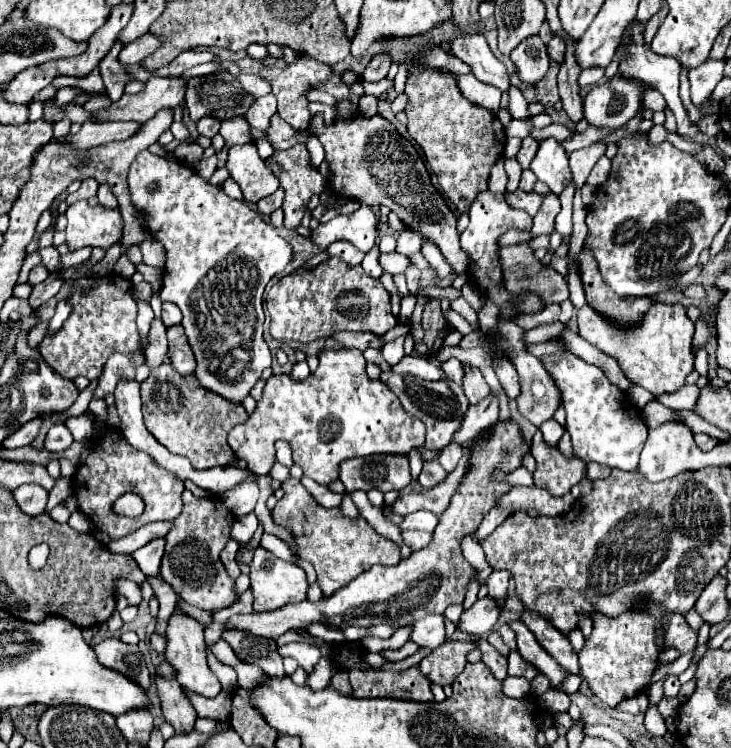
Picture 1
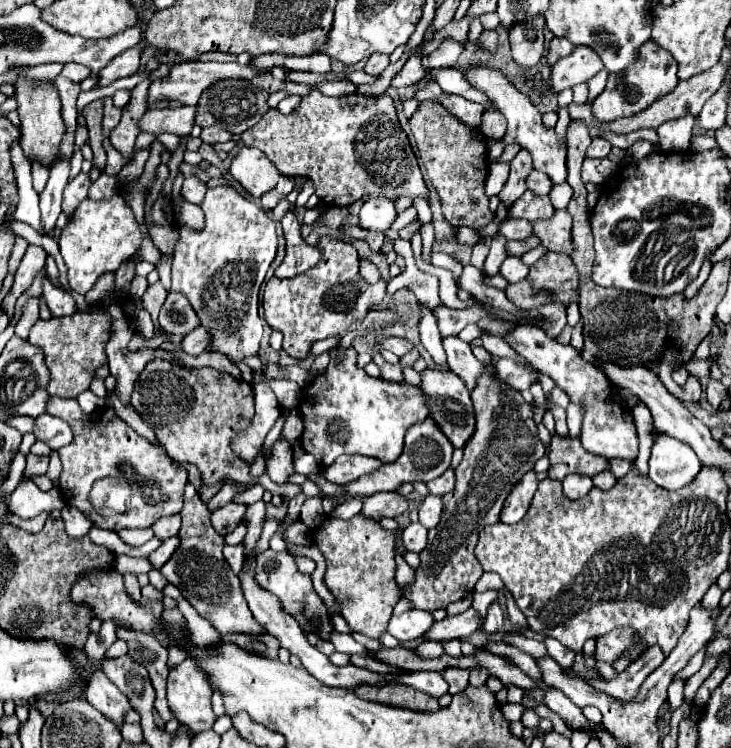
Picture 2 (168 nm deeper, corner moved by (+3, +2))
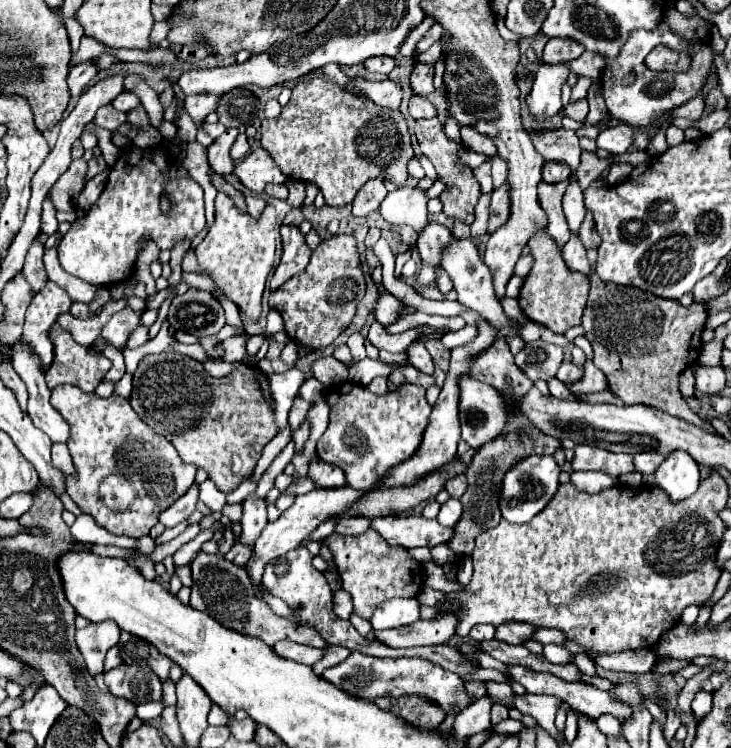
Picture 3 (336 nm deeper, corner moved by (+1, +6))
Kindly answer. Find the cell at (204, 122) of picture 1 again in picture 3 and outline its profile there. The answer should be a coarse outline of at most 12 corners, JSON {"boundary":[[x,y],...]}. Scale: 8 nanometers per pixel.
{"boundary":[[228,128],[208,146],[212,170],[226,176],[234,170],[230,146],[238,136]]}

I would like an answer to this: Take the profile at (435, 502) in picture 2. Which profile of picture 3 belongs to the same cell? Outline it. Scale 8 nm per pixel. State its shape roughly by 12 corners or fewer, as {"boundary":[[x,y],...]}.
{"boundary":[[446,500],[436,520],[454,526],[462,514],[460,500]]}

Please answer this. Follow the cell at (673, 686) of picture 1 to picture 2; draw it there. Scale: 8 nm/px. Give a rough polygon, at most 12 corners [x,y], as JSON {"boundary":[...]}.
{"boundary":[[708,644],[698,651],[674,680],[687,680],[701,668]]}

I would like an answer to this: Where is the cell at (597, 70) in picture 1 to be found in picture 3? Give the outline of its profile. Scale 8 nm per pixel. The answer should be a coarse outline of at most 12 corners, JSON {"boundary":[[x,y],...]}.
{"boundary":[[587,98],[570,102],[562,112],[582,122],[589,112]]}

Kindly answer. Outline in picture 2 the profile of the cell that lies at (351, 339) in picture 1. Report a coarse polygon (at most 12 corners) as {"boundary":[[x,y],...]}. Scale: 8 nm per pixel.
{"boundary":[[386,338],[382,348],[404,356],[412,346],[404,338]]}

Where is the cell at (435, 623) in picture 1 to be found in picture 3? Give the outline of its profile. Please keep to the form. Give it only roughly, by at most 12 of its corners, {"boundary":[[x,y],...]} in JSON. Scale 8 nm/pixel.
{"boundary":[[416,598],[384,602],[370,622],[374,630],[420,620]]}

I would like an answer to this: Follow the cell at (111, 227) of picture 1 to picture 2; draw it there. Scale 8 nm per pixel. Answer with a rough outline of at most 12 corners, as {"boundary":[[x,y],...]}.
{"boundary":[[124,192],[84,200],[58,244],[86,294],[142,244]]}

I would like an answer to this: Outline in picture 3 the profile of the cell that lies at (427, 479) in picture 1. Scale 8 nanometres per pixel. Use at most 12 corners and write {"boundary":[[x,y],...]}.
{"boundary":[[456,474],[446,482],[450,498],[460,498],[466,490],[464,474]]}

